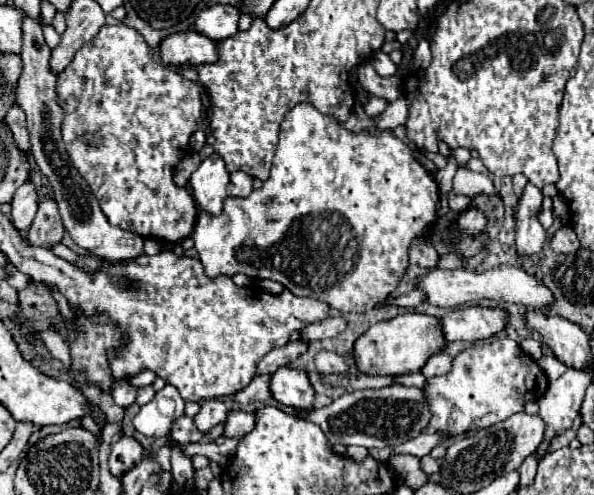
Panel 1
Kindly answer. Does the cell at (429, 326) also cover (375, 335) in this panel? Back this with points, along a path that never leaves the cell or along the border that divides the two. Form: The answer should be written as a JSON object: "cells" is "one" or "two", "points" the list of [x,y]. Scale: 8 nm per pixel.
{"cells":"one","points":[[402,333]]}

